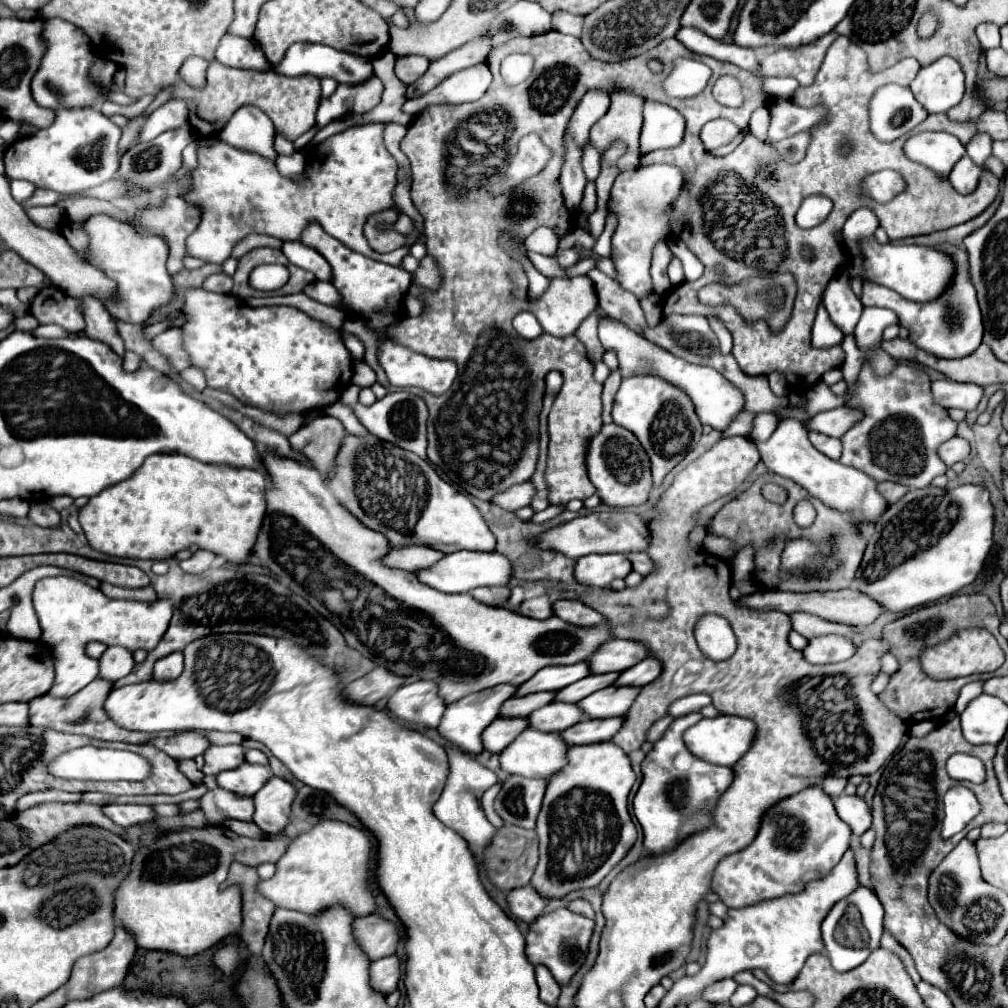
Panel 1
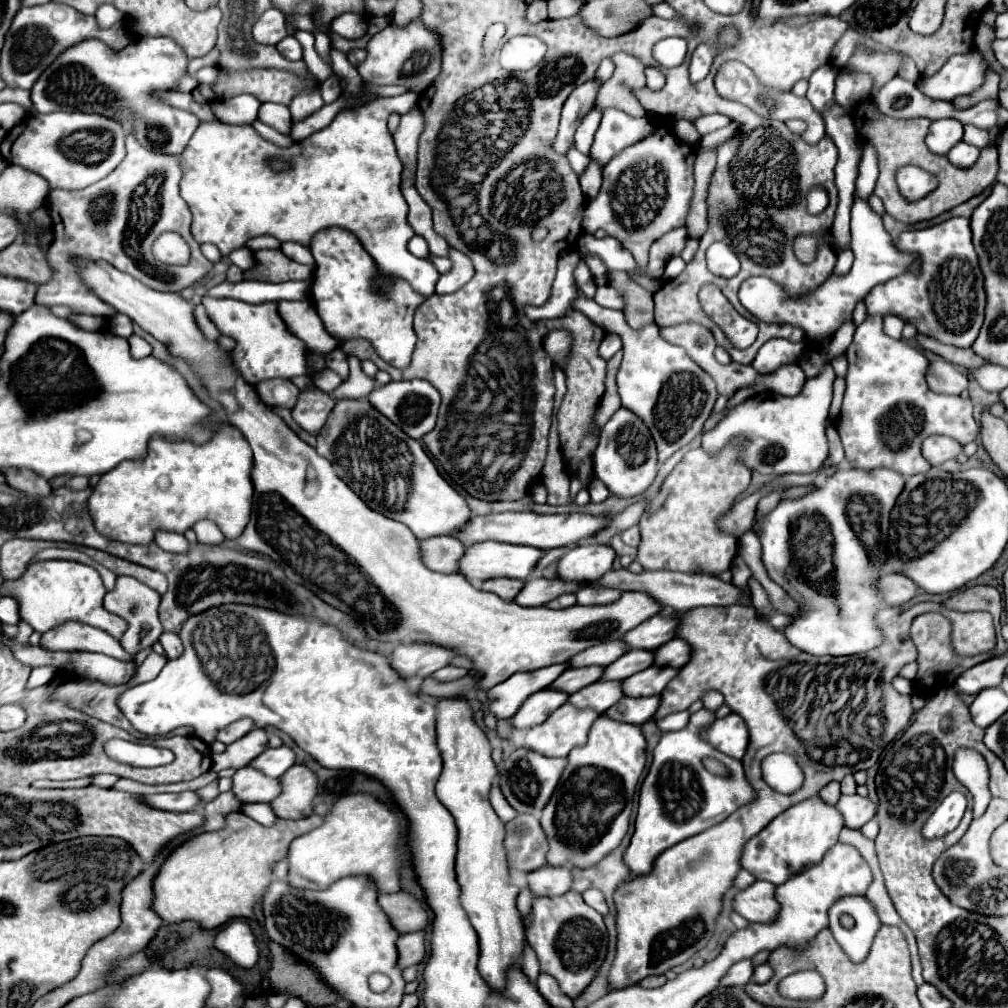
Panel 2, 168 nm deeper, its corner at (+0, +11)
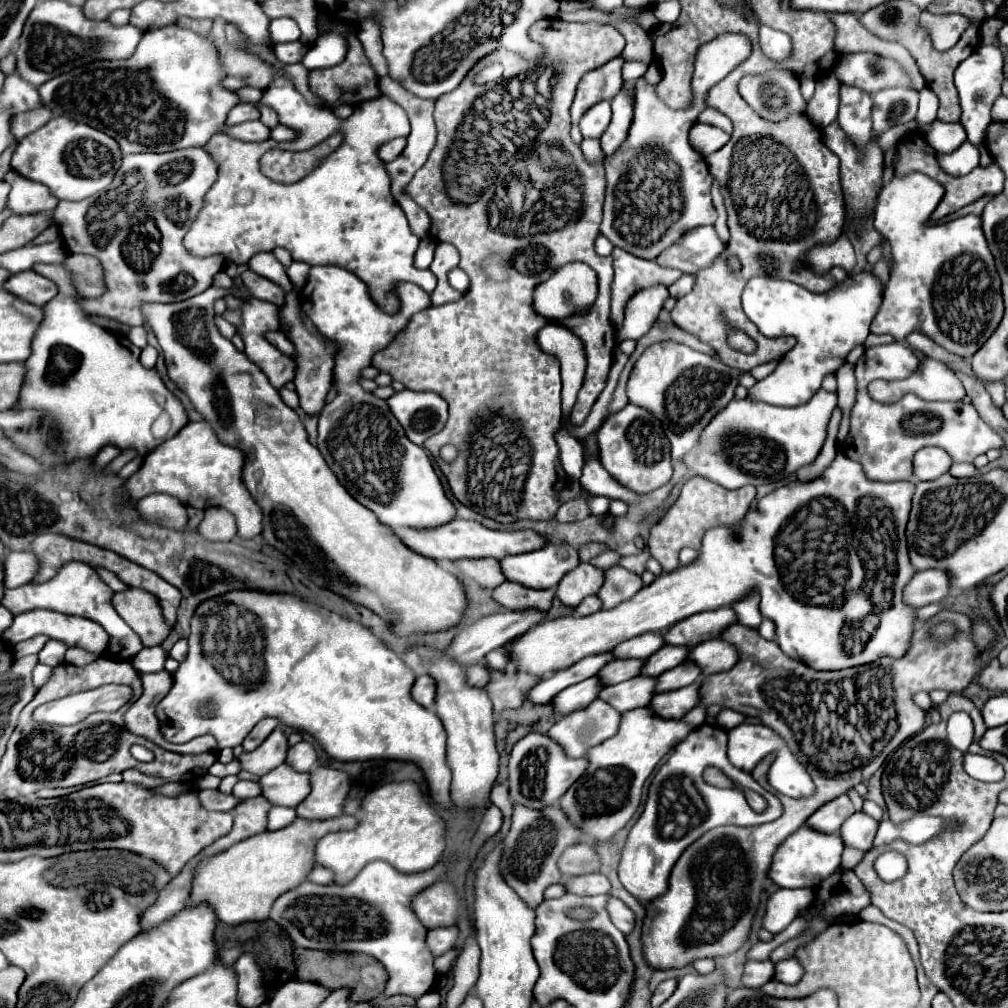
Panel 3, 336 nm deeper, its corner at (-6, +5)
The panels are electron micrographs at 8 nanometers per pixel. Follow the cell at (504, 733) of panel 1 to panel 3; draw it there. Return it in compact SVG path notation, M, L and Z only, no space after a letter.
M589 677L587 681L575 683L567 689L563 689L555 699L551 701L555 715L567 715L573 713L575 709L583 709L583 705L589 705L595 701L595 697L601 691L601 683L595 677Z

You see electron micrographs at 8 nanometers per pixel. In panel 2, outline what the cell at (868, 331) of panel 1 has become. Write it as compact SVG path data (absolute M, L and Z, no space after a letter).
M867 317L865 323L857 327L845 357L849 371L837 433L851 467L887 467L901 475L917 475L931 469L921 457L921 443L929 435L947 435L959 445L977 439L979 429L973 419L973 403L963 397L929 391L925 381L927 357L917 347L907 345L907 341L887 337L881 329L881 317Z

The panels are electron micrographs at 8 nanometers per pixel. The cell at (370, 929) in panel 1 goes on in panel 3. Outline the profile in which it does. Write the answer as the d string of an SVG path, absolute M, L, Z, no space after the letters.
M433 883L411 901L413 913L423 925L427 925L427 929L455 925L457 905L459 899L451 883Z

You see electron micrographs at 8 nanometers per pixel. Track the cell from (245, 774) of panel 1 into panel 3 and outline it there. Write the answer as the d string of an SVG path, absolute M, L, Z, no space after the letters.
M301 741L301 743L297 743L295 747L291 747L291 749L287 751L285 763L287 763L291 769L299 771L299 773L307 773L307 771L311 771L311 769L315 767L315 763L317 763L315 749L311 747L311 743Z

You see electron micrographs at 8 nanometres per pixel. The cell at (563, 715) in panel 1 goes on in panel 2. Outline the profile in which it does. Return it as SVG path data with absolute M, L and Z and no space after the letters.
M597 681L573 693L569 697L569 703L573 703L575 707L593 707L599 713L605 713L609 707L613 707L623 697L625 695L621 689L621 681Z

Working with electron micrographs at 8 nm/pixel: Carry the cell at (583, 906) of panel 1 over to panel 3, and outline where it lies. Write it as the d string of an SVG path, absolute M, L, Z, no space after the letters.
M609 899L607 901L607 913L611 917L611 921L627 935L631 933L633 925L635 925L635 915L631 913L631 909L627 909L627 905L623 905L619 899Z

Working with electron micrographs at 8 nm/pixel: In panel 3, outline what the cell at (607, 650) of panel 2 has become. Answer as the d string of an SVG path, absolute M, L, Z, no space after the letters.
M645 633L645 635L619 643L611 651L611 655L613 655L613 659L647 659L651 653L655 653L663 645L665 643L659 633Z

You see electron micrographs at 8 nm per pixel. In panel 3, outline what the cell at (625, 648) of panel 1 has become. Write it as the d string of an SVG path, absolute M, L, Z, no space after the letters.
M731 607L695 613L695 617L687 617L683 621L679 621L677 625L671 625L671 629L667 629L663 633L663 641L665 641L665 645L695 647L703 641L717 639L721 635L721 631L735 621L737 621L737 617Z

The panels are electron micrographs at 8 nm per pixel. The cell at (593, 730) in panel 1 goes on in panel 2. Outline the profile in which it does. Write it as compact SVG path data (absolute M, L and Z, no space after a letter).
M659 695L653 697L623 697L619 705L611 707L609 711L605 711L605 715L611 715L617 721L625 721L625 723L635 723L641 725L649 719L653 719L653 715L657 713L657 707L661 703Z

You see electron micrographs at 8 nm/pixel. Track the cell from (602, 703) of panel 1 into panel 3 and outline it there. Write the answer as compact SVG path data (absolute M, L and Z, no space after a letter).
M681 663L665 673L661 673L657 677L657 685L655 685L655 693L667 693L667 691L675 691L675 689L681 689L685 685L691 685L699 679L701 675L701 669L695 665L695 663Z

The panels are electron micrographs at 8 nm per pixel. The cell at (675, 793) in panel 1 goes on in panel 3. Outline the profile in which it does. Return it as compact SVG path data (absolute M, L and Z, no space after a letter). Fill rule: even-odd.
M703 723L701 727L693 729L681 743L677 743L669 755L669 759L661 765L657 775L651 781L647 803L633 825L627 845L623 849L623 857L619 863L619 879L623 887L629 889L633 897L637 897L643 905L659 897L667 891L669 873L675 865L675 861L681 857L681 853L695 843L701 835L715 827L723 825L739 825L739 827L751 827L775 821L781 815L781 803L775 795L765 791L751 773L745 773L737 767L733 767L727 759L727 731L719 725ZM707 765L719 767L725 775L729 775L737 789L719 789L703 781L703 769ZM743 787L757 791L767 801L767 809L757 813L753 811L745 797Z

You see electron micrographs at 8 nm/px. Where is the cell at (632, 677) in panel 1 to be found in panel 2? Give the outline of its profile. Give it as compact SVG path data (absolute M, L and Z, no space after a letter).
M673 639L661 645L655 653L655 663L661 667L677 667L681 669L691 659L691 647L683 639Z

